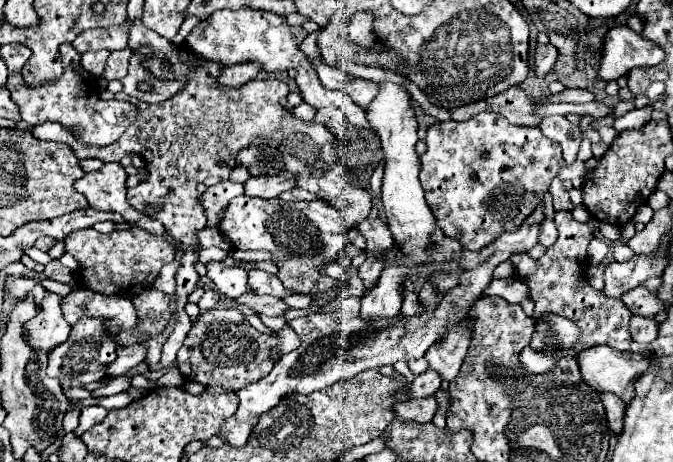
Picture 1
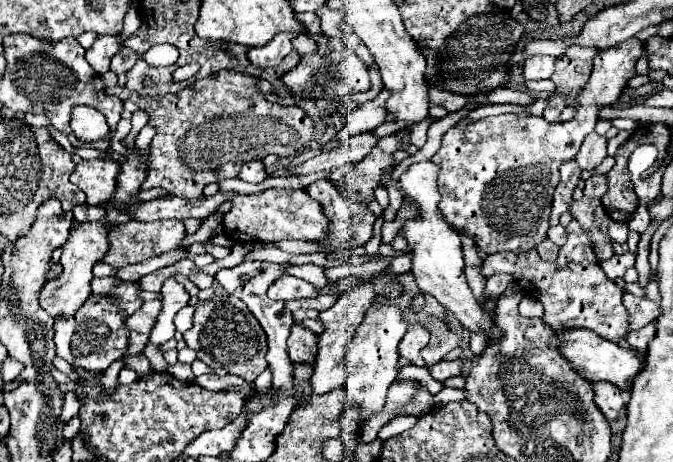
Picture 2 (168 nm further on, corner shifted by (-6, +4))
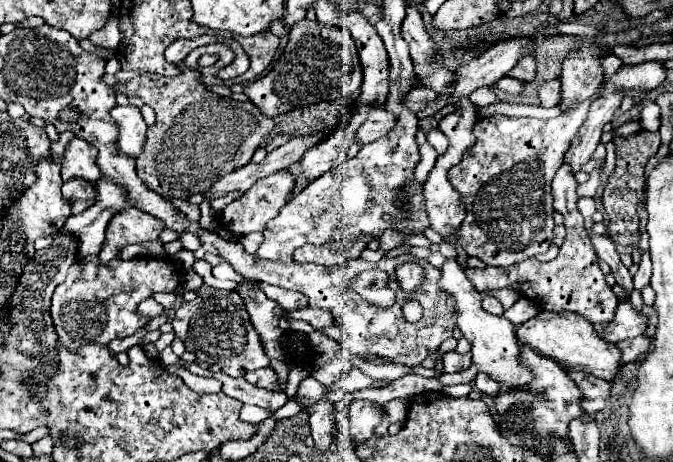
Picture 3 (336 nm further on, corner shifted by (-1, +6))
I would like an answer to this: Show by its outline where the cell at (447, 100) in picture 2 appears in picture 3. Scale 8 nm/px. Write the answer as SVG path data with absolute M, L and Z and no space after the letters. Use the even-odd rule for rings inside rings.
M415 87L413 91L409 91L409 95L405 95L405 105L417 113L419 109L425 109L429 103L433 103L437 99L437 93L429 87Z

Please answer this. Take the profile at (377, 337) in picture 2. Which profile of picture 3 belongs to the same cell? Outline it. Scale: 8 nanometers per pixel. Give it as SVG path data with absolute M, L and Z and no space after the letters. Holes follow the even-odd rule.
M353 401L349 405L349 417L351 417L351 427L349 427L349 437L355 445L365 443L367 439L373 437L375 427L381 425L383 413L379 411L377 405L371 401Z

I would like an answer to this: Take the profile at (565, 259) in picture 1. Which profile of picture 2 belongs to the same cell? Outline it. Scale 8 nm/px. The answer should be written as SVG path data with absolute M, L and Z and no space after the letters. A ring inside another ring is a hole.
M574 219L566 229L568 239L566 245L560 247L556 261L538 259L538 253L534 249L530 253L492 253L484 259L482 273L486 277L494 273L512 273L516 283L544 305L542 321L554 327L556 333L568 329L590 329L602 339L618 343L630 329L630 313L622 305L624 291L602 273L590 245L590 233L586 233L586 229L582 229Z

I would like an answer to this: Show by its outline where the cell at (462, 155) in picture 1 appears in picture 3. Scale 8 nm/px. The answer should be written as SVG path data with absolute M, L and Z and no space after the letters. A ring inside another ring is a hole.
M593 99L579 103L573 111L561 113L557 119L529 119L529 117L505 117L493 115L489 119L477 121L473 133L477 143L467 151L463 161L449 171L451 185L459 191L461 201L467 207L467 217L461 223L461 247L469 257L481 259L485 265L513 265L517 261L545 253L553 239L553 197L551 181L563 163L563 155L571 145L577 129L587 117Z

